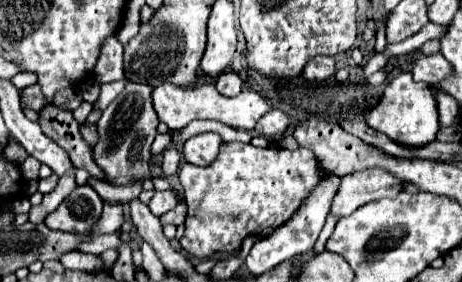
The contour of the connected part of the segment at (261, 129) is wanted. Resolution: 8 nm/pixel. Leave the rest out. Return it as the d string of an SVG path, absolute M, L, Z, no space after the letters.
M272 110L270 114L262 116L262 120L258 120L254 132L260 136L284 136L288 130L288 116L280 110Z

